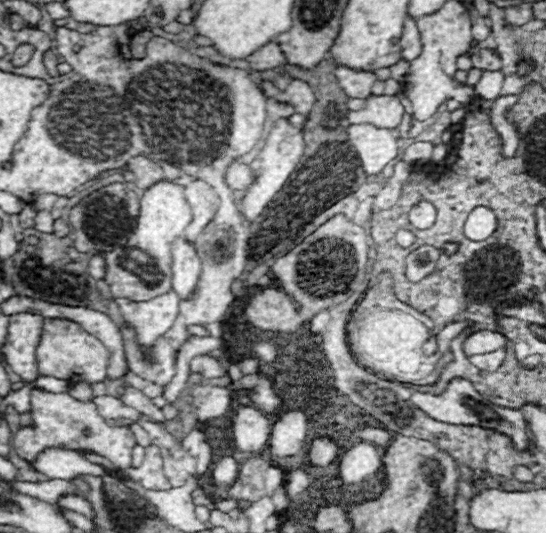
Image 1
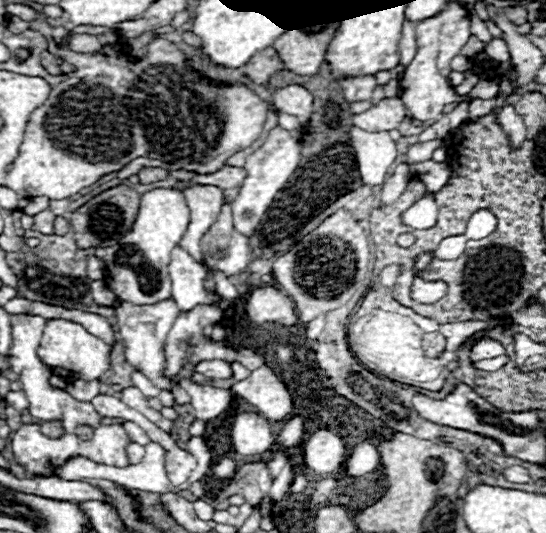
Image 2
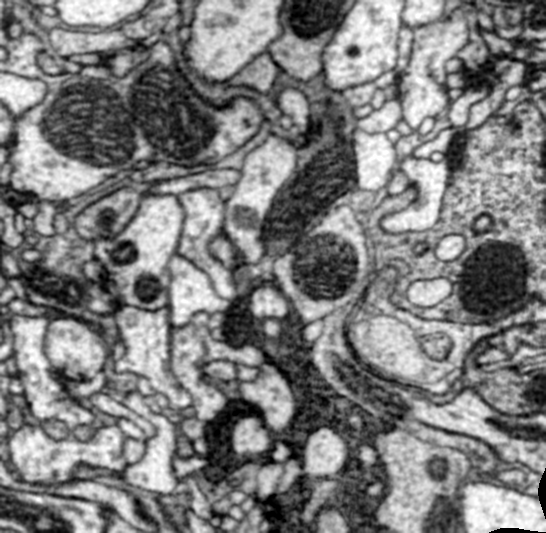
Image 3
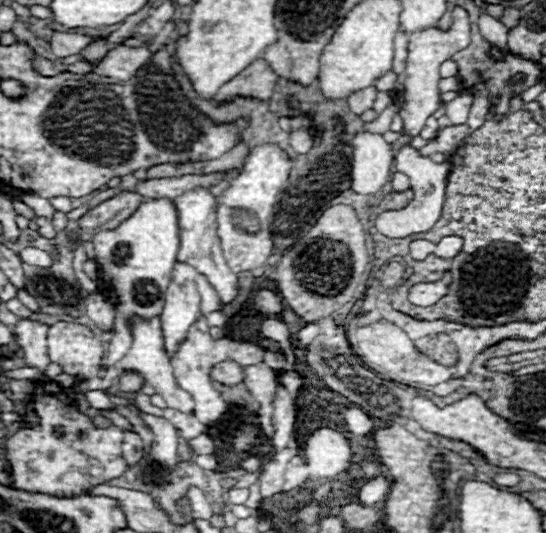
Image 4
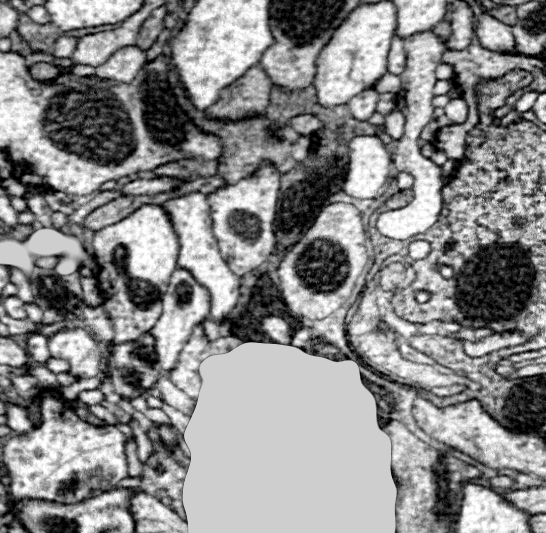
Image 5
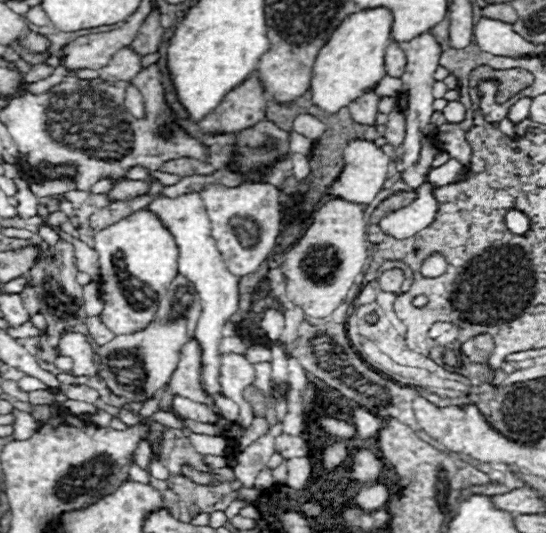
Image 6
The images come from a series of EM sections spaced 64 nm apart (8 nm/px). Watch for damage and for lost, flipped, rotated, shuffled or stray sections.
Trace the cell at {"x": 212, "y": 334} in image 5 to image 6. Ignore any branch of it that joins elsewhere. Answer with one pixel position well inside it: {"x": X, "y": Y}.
{"x": 187, "y": 217}

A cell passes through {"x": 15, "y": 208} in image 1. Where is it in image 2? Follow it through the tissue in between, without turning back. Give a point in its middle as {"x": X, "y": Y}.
{"x": 5, "y": 198}

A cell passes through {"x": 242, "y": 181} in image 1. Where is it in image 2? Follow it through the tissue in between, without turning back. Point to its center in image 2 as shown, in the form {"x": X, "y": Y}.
{"x": 230, "y": 177}

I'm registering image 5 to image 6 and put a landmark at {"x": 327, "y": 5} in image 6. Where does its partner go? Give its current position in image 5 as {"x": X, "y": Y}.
{"x": 327, "y": 5}

